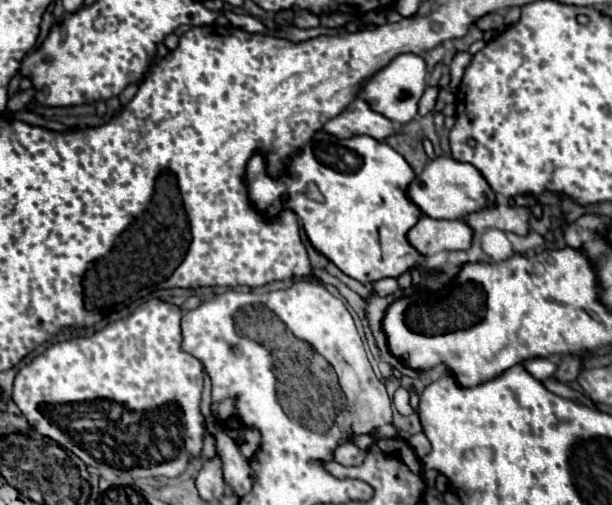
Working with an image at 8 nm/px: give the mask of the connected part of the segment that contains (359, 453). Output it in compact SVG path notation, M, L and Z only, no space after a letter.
M339 442L339 446L333 450L333 460L343 466L357 466L359 462L363 462L363 458L365 450L357 448L351 442Z

